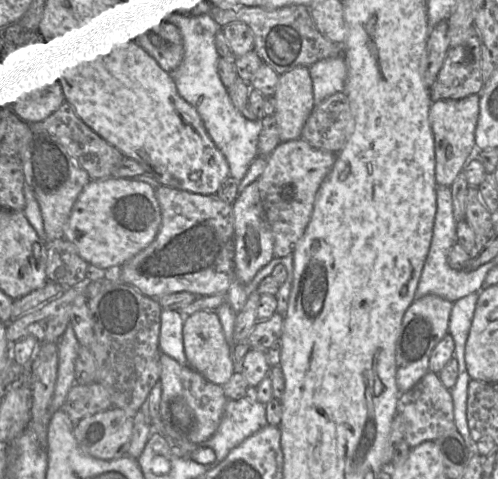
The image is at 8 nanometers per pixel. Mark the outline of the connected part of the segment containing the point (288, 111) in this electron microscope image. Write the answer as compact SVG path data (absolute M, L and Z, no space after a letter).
M300 62L280 69L274 114L281 141L300 138L303 126L314 108L310 65Z

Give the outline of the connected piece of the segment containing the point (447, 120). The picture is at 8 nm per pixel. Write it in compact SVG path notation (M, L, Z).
M480 95L461 99L440 99L431 104L429 120L434 136L435 179L437 184L451 186L467 161L478 158L475 152L475 130L479 117Z

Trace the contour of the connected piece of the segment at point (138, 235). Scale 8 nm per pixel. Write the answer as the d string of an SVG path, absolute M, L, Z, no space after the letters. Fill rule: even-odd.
M107 176L90 179L77 196L64 227L64 237L72 242L79 255L88 263L101 269L115 271L156 238L162 221L155 187L137 178Z

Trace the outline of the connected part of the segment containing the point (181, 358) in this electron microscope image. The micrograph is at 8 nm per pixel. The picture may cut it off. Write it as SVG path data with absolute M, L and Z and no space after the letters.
M162 310L159 349L181 365L188 365L183 344L185 317L177 310Z

